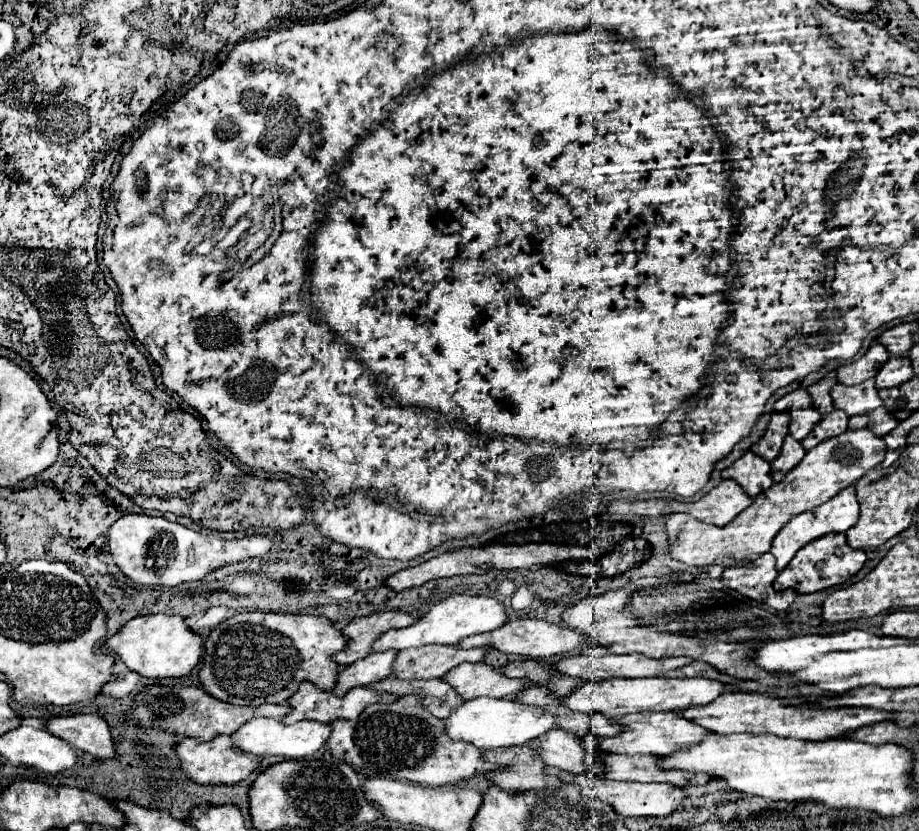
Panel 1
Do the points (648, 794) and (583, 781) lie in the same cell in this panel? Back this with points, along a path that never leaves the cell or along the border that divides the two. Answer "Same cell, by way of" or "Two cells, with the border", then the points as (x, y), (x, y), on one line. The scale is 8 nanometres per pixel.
Same cell, by way of (642, 796), (632, 796)

